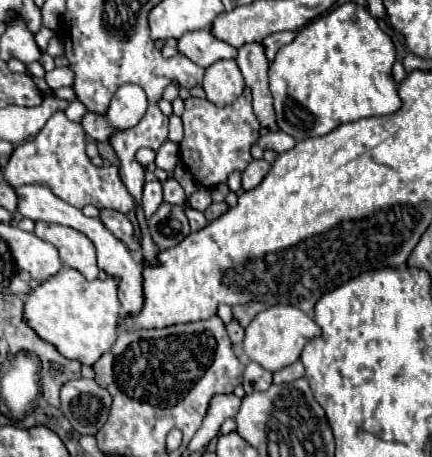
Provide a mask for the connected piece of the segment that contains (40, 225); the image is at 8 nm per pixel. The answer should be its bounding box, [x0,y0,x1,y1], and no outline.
[34,221,100,281]

